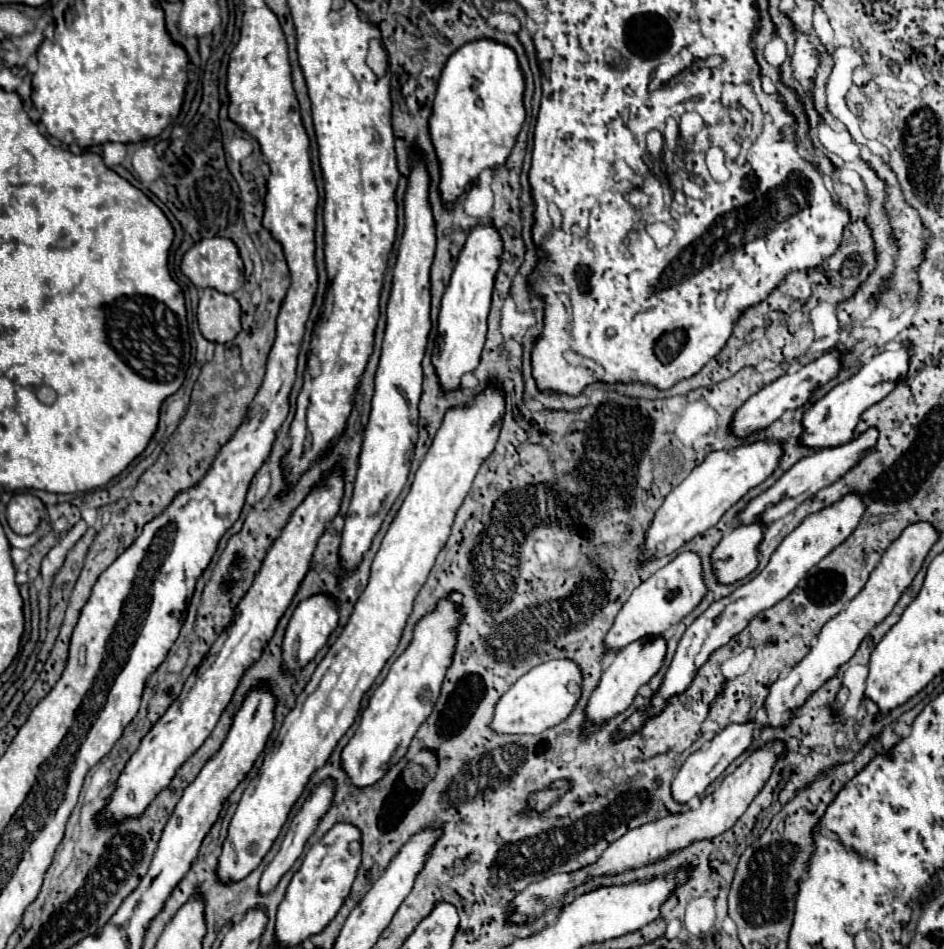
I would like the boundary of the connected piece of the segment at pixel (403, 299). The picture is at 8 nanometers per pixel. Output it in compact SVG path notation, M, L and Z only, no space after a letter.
M418 154L412 156L412 172L404 200L406 228L400 240L398 260L394 268L394 284L386 310L386 334L382 342L382 356L376 370L376 390L372 398L372 412L364 428L360 450L360 464L354 482L354 496L346 514L342 532L340 558L344 568L360 564L362 554L370 548L374 534L390 512L394 500L402 492L410 460L408 450L418 438L418 400L422 392L422 358L430 332L430 264L434 258L434 220L428 206L428 172Z

